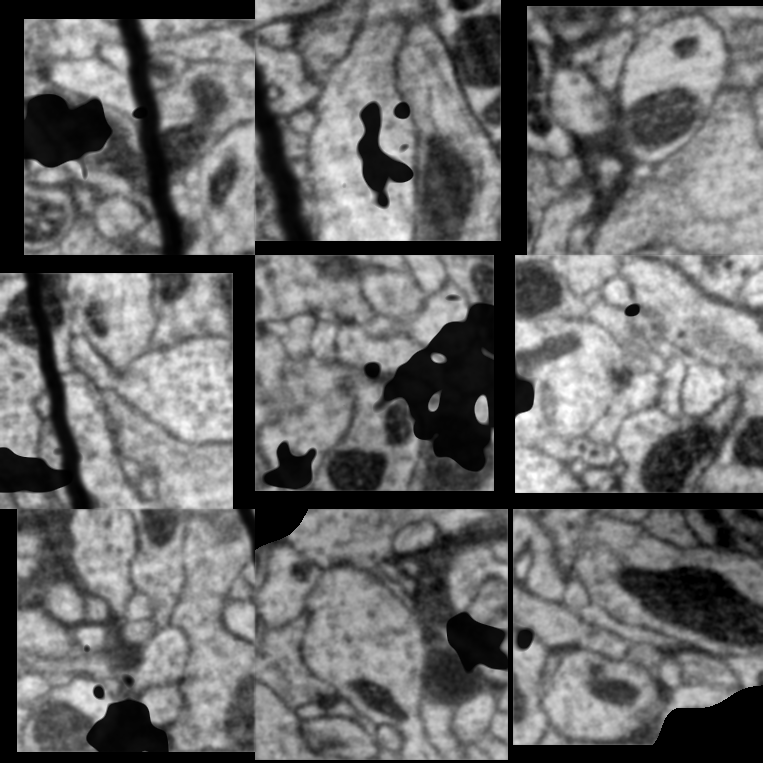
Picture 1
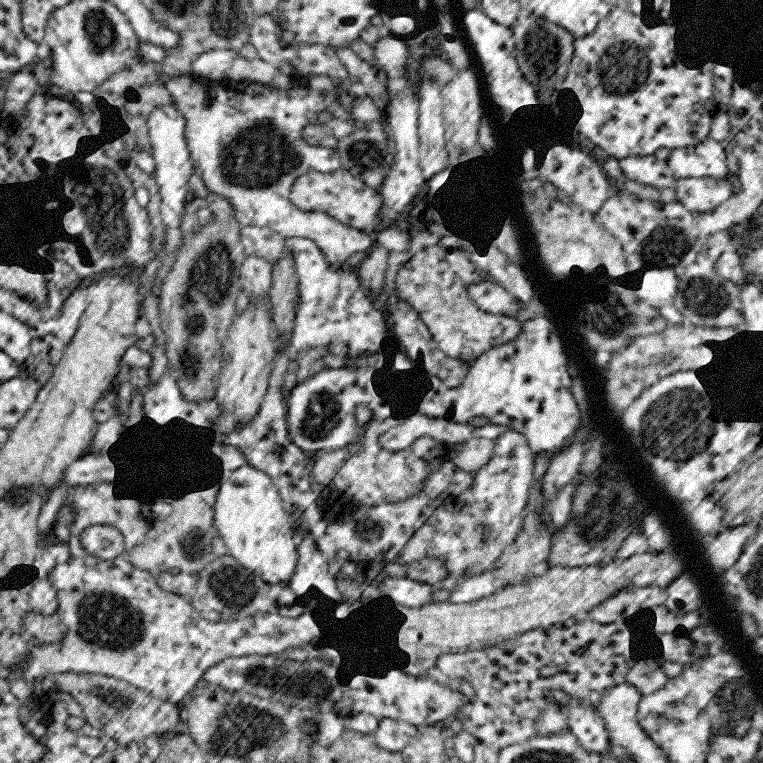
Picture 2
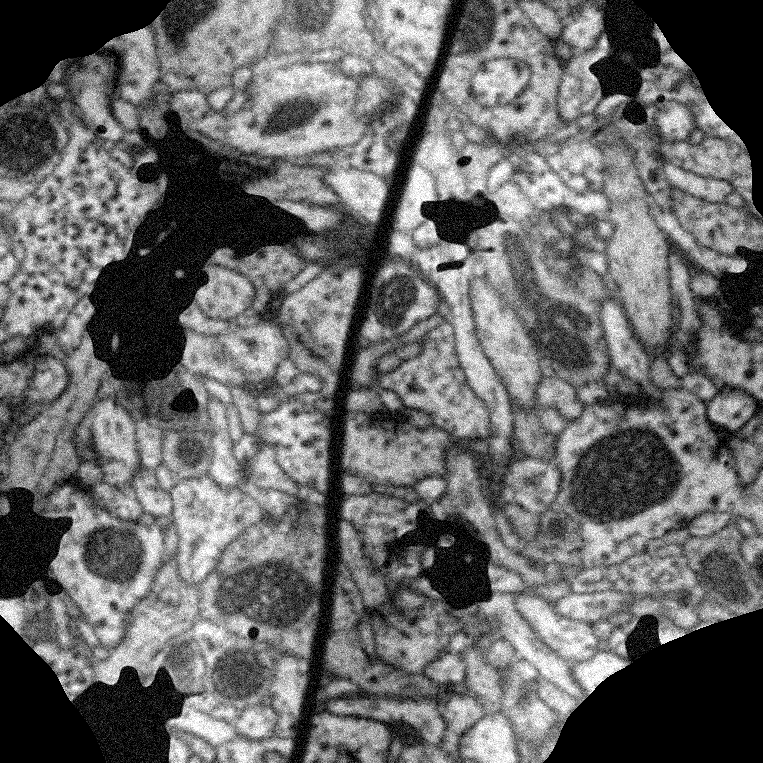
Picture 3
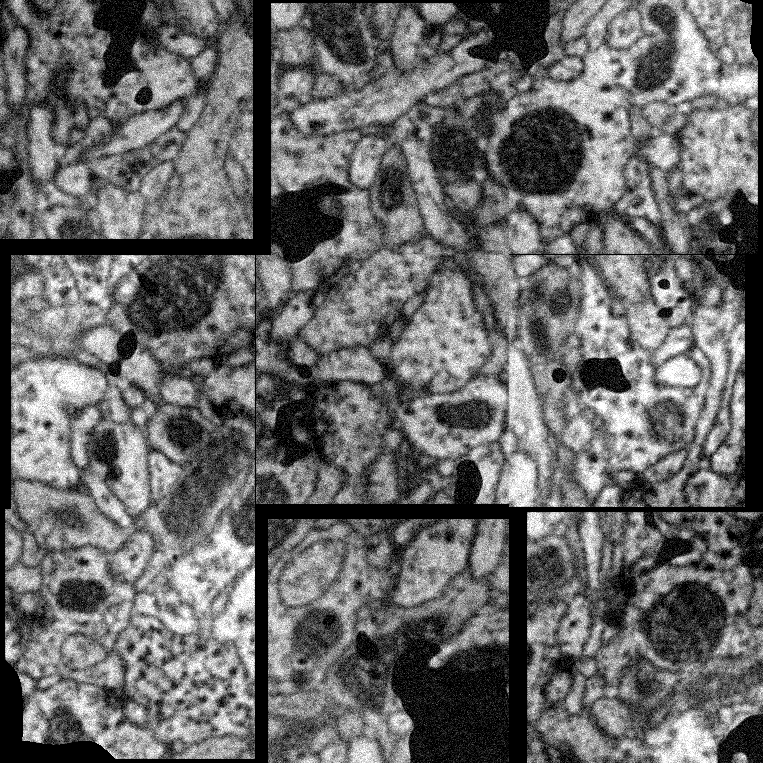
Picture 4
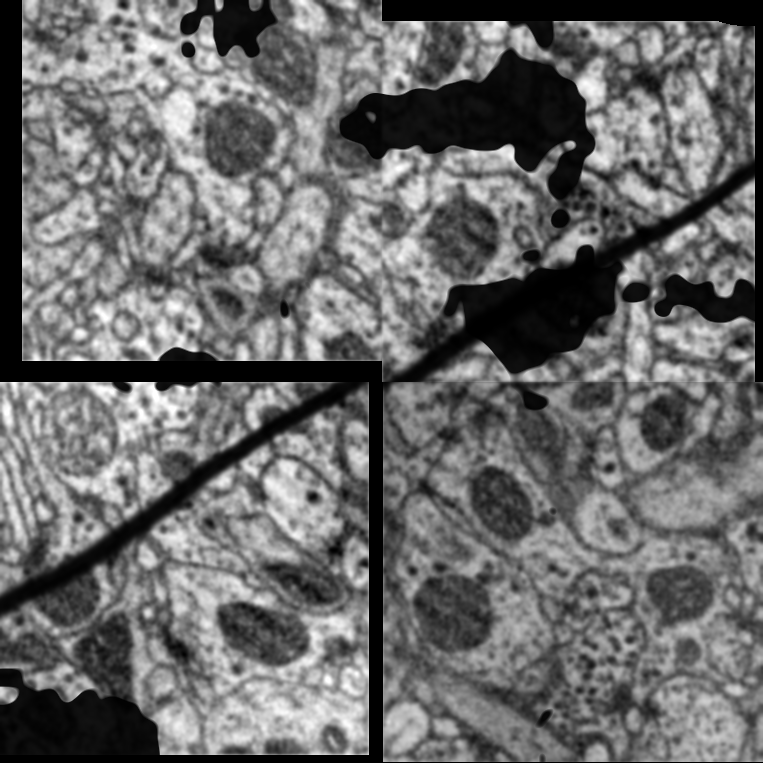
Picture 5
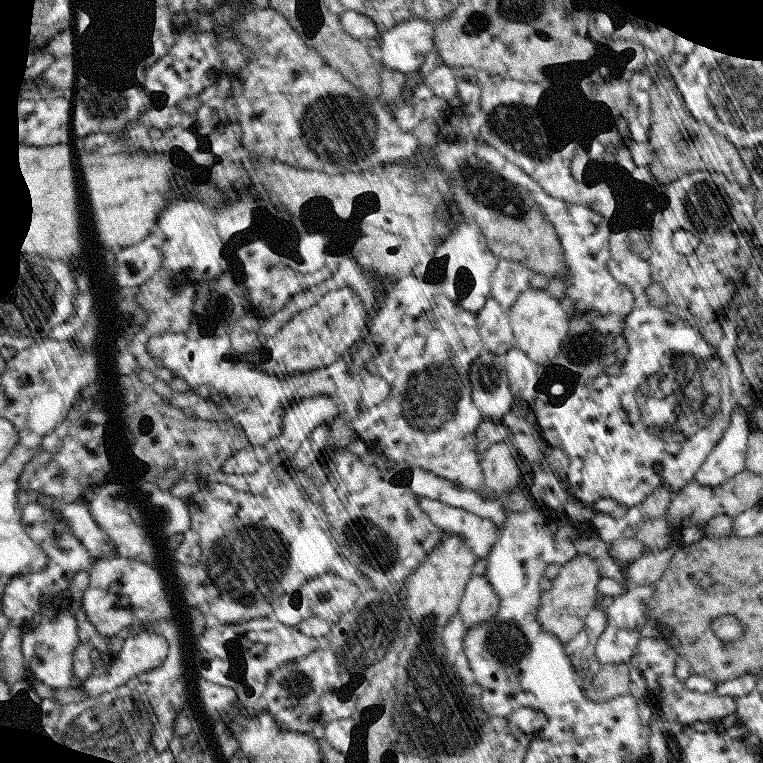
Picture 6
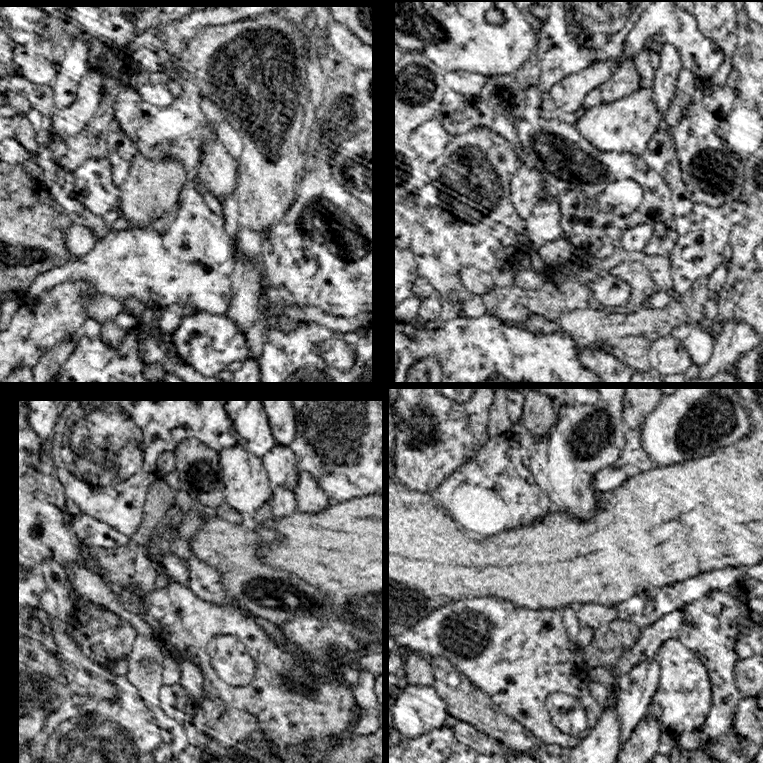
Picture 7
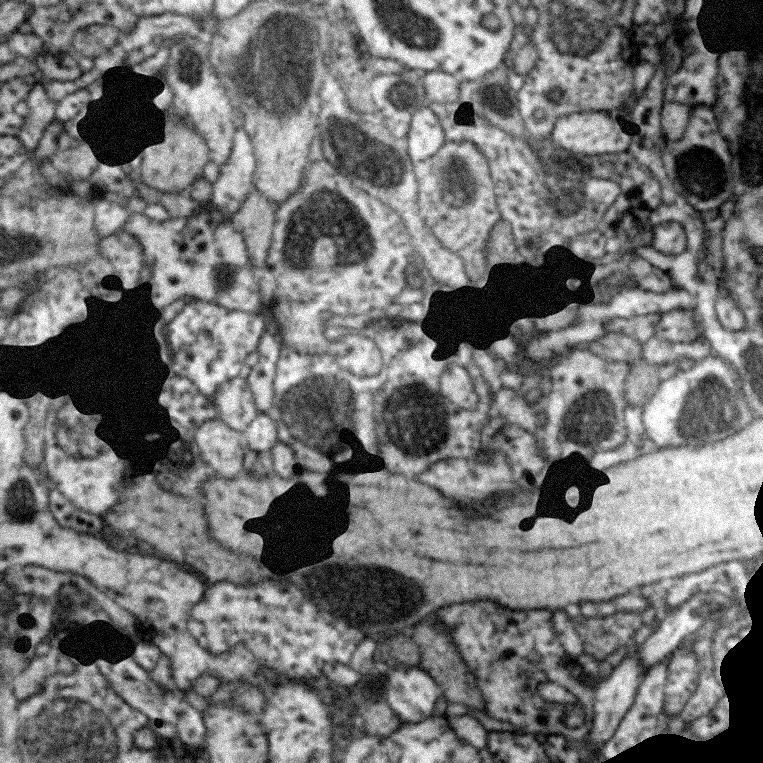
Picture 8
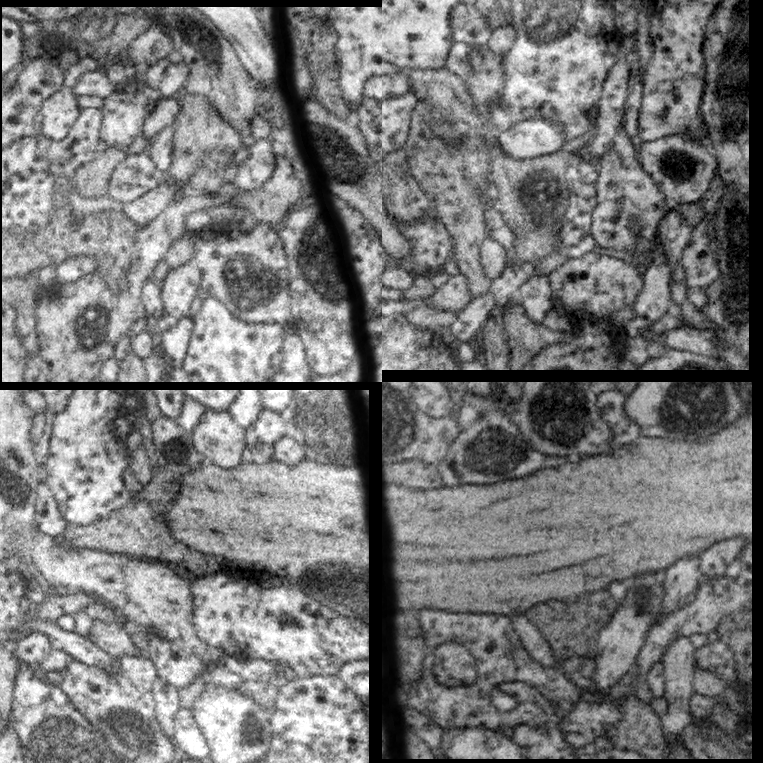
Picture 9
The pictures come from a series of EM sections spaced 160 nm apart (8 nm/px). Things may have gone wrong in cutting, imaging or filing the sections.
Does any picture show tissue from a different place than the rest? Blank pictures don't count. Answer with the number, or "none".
1

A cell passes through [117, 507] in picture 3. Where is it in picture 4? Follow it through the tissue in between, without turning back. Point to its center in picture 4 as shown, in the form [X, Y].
[85, 421]

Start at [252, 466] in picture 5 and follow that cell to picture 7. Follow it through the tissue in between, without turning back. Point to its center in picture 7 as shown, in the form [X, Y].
[281, 462]

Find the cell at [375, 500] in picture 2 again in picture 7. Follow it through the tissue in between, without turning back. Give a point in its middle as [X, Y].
[437, 435]

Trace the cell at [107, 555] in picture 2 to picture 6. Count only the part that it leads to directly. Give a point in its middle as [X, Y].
[628, 434]

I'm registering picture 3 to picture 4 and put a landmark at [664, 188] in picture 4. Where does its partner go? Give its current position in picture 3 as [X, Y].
[724, 367]

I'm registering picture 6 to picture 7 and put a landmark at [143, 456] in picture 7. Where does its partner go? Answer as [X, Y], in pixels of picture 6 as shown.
[639, 376]

